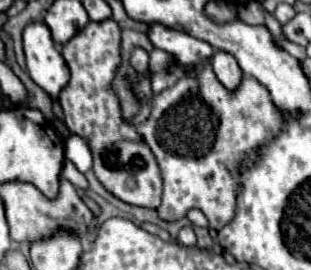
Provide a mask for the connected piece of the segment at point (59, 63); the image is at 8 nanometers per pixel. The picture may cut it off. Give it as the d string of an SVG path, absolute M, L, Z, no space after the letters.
M34 21L24 27L24 53L32 81L42 87L52 99L66 87L70 71L62 53L50 37L50 29L44 21Z

